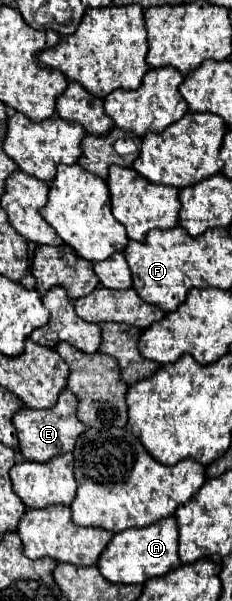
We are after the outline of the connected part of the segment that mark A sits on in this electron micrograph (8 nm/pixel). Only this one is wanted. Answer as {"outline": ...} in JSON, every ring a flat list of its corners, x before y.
{"outline":[[164,518,144,528,124,530,114,534,112,542,106,546,98,560,98,568,108,582,114,584,144,584,150,578,164,576,180,566,178,558,178,524,176,518]]}

